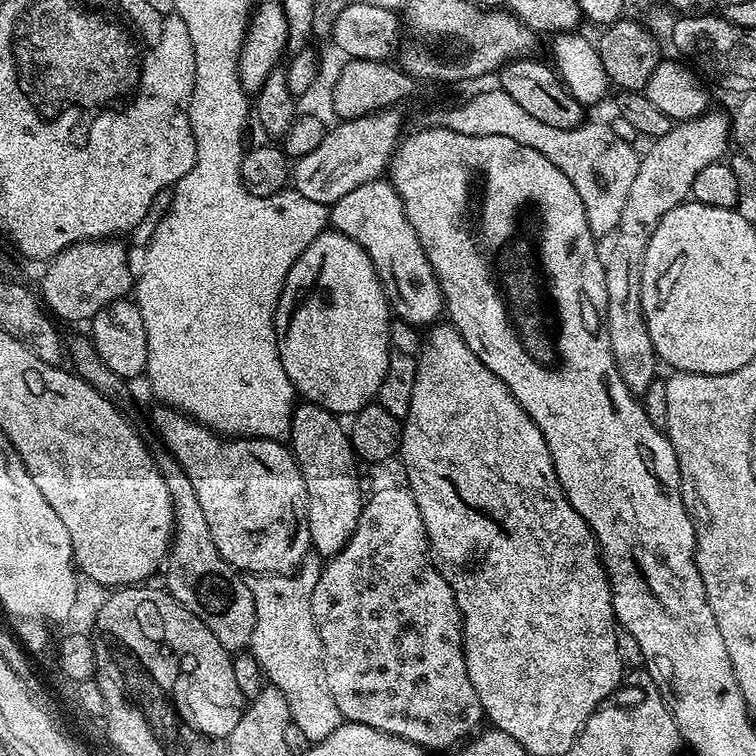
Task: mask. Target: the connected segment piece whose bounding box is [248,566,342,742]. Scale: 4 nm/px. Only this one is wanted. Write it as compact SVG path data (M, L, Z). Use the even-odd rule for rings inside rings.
M301 567L298 574L256 574L248 580L256 607L250 651L264 671L267 683L281 690L286 698L295 731L297 728L308 742L315 742L330 738L330 734L340 728L342 717L324 684L320 639L314 626L312 595L320 577L320 568L308 567Z

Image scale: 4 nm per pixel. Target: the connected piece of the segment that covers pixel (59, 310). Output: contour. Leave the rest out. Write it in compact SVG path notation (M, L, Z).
M116 238L103 240L83 240L72 244L69 248L63 248L58 255L47 261L44 277L40 280L39 295L42 303L49 313L57 321L84 320L90 322L110 302L123 300L133 291L134 270L128 265L128 248L120 245L121 241Z

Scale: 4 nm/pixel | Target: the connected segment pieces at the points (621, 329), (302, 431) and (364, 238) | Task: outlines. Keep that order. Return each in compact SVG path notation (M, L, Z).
M708 110L701 116L692 120L682 120L675 123L666 134L657 137L648 152L641 155L638 172L634 176L633 185L630 186L630 194L627 195L626 206L623 207L622 217L614 231L597 237L596 249L599 261L602 262L603 272L606 274L607 292L607 330L610 338L611 353L614 354L615 364L618 366L622 380L633 392L640 396L657 379L657 368L660 361L656 357L653 342L650 341L649 331L646 330L645 318L641 308L641 268L649 239L657 229L658 222L665 217L670 210L685 203L692 195L694 178L711 164L725 159L724 151L730 144L730 120L720 112Z
M302 402L294 407L291 418L291 430L288 442L292 449L296 463L303 474L303 484L307 494L307 529L310 530L310 546L314 552L318 552L323 558L331 558L340 553L353 536L358 526L358 518L361 517L364 493L358 480L358 458L352 448L352 441L347 429L337 421L333 413L326 411L317 404Z
M384 178L372 180L368 184L358 186L358 190L350 190L350 194L338 198L338 202L330 208L330 224L335 231L346 234L346 238L352 238L354 242L358 242L358 246L362 246L362 250L366 250L366 254L370 254L370 262L374 262L391 311L399 319L417 326L432 326L441 319L445 306L440 283L422 250L418 234L414 234L414 226L410 226L406 218L402 198L396 193L391 182Z

